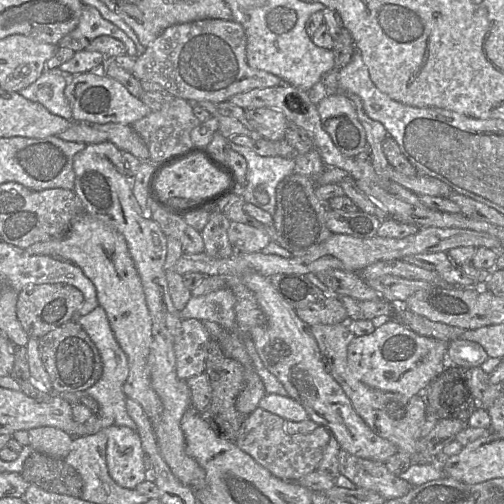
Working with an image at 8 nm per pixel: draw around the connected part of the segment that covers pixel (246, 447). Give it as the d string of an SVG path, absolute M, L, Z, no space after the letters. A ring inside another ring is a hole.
M257 407L245 417L235 444L274 476L297 482L305 475L317 471L329 440L330 432L323 426L309 434L290 435L285 431L283 418Z

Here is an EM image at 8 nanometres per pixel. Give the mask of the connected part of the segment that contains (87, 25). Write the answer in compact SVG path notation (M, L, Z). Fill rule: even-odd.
M89 5L83 6L77 27L60 40L58 47L79 52L86 49L94 39L100 36L111 36L121 41L126 47L128 56L136 58L136 60L140 56L134 42L126 33L104 19L96 8Z

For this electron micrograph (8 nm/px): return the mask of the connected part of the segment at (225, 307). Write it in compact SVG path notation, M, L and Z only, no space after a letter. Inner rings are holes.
M223 288L206 295L192 296L179 313L182 320L212 321L226 330L235 330L235 303L232 289Z

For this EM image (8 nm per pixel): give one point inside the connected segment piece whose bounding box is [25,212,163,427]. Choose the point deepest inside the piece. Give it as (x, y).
(101, 252)

